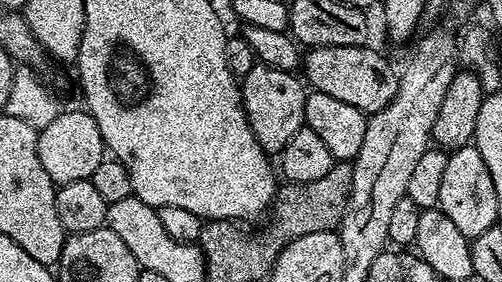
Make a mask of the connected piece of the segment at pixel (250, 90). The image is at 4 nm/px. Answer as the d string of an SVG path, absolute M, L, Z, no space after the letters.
M256 62L247 76L242 77L241 91L243 109L259 145L268 154L282 152L289 138L293 138L293 134L304 127L305 98L308 93L304 81L295 72L277 70L268 64Z

